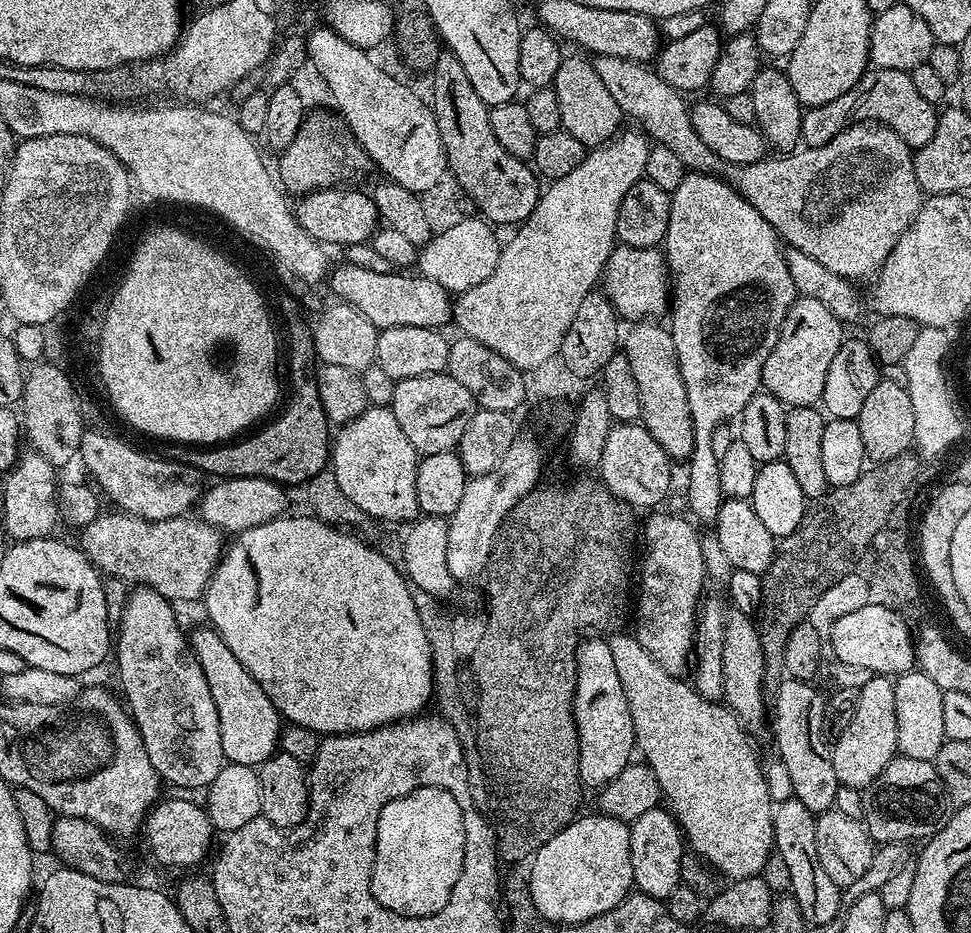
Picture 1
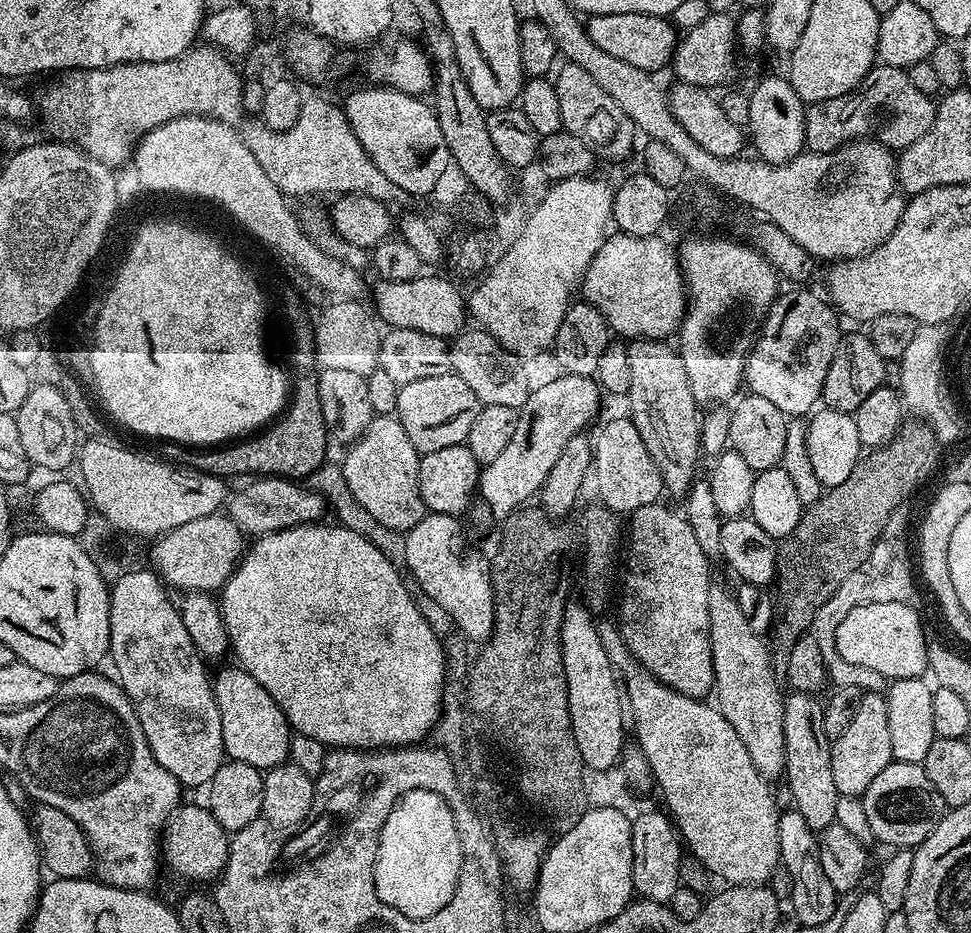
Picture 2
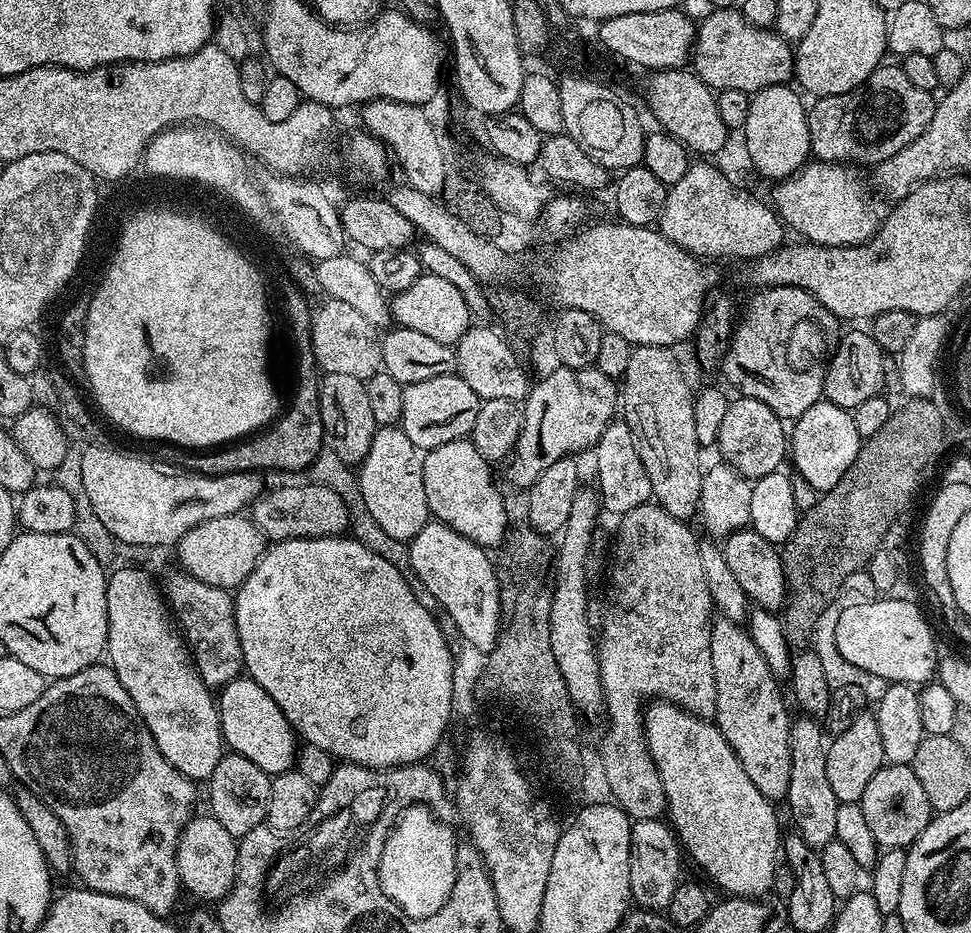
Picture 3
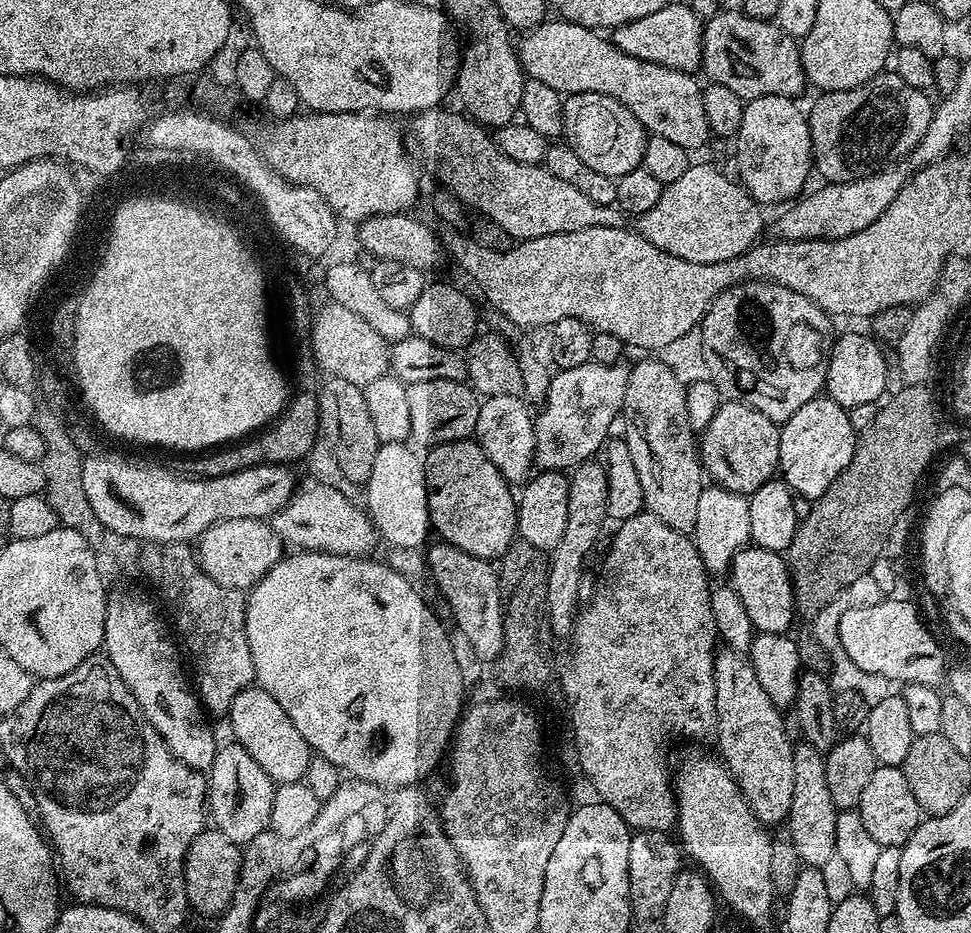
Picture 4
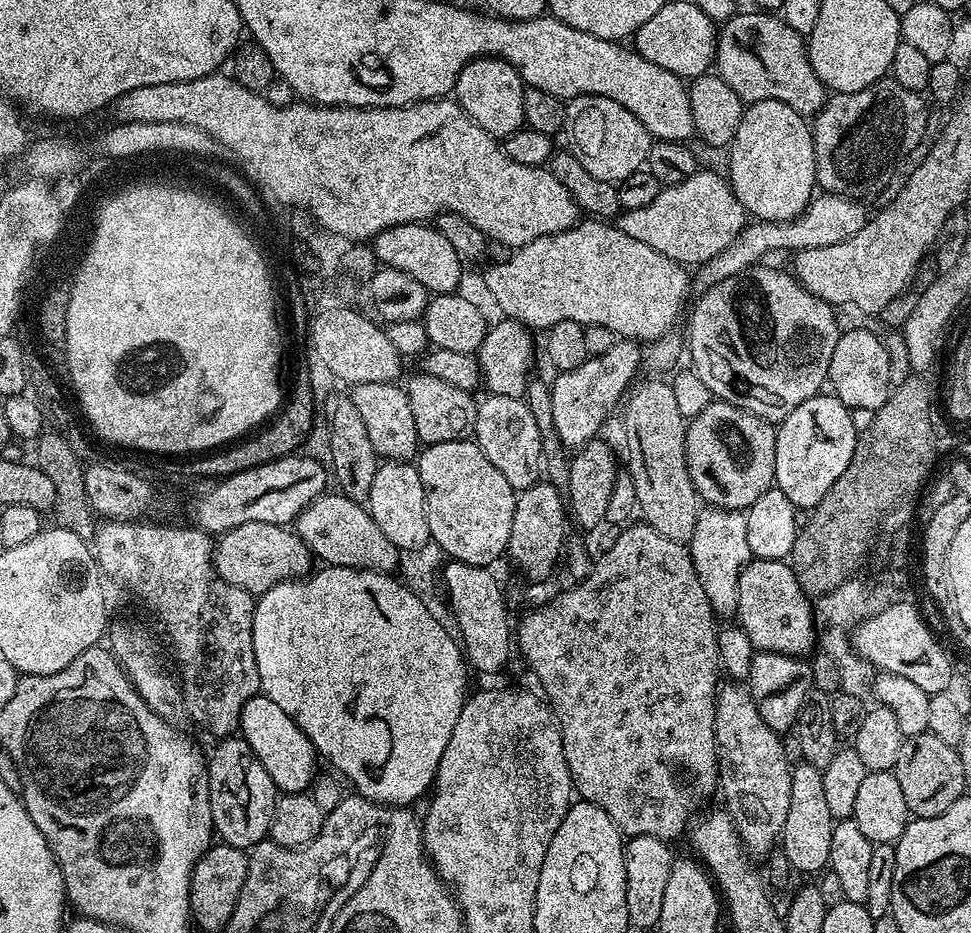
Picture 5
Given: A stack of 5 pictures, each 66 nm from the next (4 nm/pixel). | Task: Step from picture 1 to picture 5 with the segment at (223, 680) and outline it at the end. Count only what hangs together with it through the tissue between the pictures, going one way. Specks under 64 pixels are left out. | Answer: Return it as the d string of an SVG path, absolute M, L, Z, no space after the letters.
M252 696L246 706L242 706L239 731L281 793L308 792L311 789L312 781L318 775L318 753L310 738L306 738L304 731L288 717L286 710L270 702L268 696Z

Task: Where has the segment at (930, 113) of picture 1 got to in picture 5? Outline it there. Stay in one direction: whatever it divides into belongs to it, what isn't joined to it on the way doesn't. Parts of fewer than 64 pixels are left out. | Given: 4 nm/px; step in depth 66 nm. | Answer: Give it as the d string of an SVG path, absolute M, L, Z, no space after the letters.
M891 78L862 90L829 95L811 125L817 185L833 196L870 195L923 142L928 128L923 99L921 93L906 90Z

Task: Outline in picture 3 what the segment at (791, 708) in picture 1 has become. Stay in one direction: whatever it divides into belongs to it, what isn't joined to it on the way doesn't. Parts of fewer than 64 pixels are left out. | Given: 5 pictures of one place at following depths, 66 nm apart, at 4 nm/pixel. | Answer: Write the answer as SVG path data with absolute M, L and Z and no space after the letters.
M801 715L799 719L791 721L789 730L790 782L786 804L792 807L795 831L811 848L819 850L836 839L834 825L840 799L834 794L830 782L826 779L828 744L821 721L806 715Z

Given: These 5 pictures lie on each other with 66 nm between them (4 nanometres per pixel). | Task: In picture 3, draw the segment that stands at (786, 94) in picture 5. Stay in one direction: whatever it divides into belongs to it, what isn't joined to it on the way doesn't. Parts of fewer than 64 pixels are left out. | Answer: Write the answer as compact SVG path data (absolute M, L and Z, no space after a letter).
M717 6L714 14L697 27L696 45L690 49L690 68L713 90L742 90L751 94L793 79L794 48L775 30L756 28L746 22L739 7Z

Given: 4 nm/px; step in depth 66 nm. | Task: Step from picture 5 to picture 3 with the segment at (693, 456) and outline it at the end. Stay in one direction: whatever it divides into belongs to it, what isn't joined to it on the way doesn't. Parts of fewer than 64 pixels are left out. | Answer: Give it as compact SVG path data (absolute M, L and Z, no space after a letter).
M740 396L729 403L726 419L722 421L722 430L718 430L716 444L724 455L721 456L723 463L753 482L777 471L790 452L785 421L778 414L774 414L774 410L766 406L766 402L758 402L749 396Z

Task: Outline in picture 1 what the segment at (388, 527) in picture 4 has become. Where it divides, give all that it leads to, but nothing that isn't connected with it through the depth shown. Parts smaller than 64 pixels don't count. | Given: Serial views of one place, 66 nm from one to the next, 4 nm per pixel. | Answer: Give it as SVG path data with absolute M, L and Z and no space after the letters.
M370 406L358 418L343 425L335 433L334 443L330 448L330 470L338 478L338 486L358 510L362 510L369 518L389 520L392 524L404 524L415 521L421 515L418 506L418 490L416 475L418 474L418 453L410 446L410 438L402 434L402 426L398 426L398 418L394 418L391 407Z

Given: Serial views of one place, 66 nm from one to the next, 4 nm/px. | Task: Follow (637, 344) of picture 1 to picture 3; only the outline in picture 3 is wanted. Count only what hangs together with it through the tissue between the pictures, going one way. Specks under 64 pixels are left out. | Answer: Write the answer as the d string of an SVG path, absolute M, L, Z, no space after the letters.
M633 347L630 363L626 365L626 374L622 378L622 419L628 423L636 439L638 454L642 458L642 466L646 466L655 503L662 505L668 514L687 521L699 511L704 468L700 466L702 449L694 434L694 388L688 385L679 362L672 354L672 348Z

